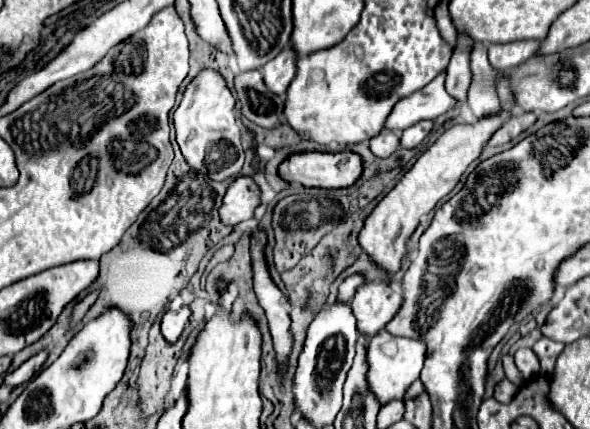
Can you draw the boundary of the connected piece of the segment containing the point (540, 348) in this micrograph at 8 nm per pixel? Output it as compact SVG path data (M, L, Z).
M541 338L539 342L535 342L533 352L537 354L537 358L541 362L541 370L539 372L543 376L549 376L553 372L557 356L561 354L561 350L563 350L563 344L555 342L555 340L549 340L549 338Z

